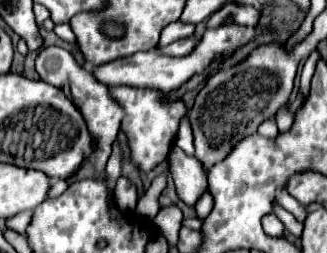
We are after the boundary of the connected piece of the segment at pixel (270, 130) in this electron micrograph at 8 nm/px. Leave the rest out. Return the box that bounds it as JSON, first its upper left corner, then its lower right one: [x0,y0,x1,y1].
[258,117,279,139]

